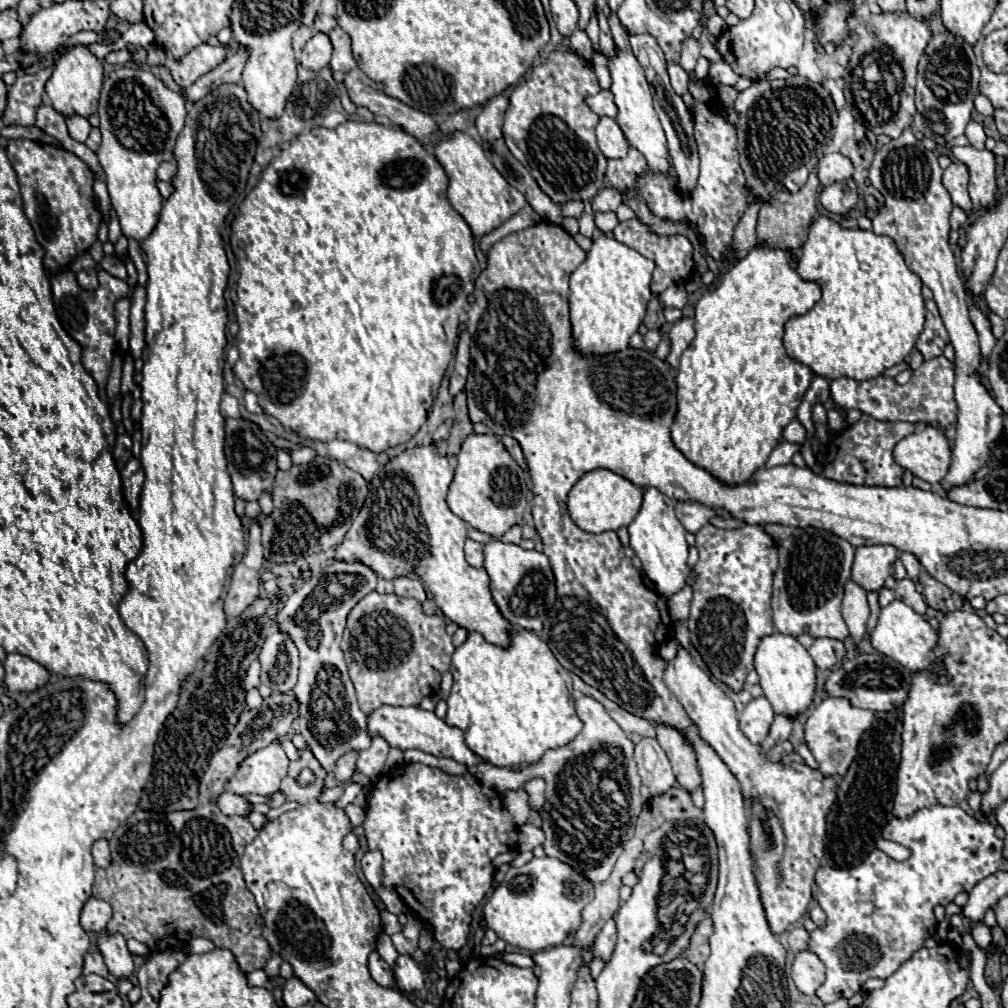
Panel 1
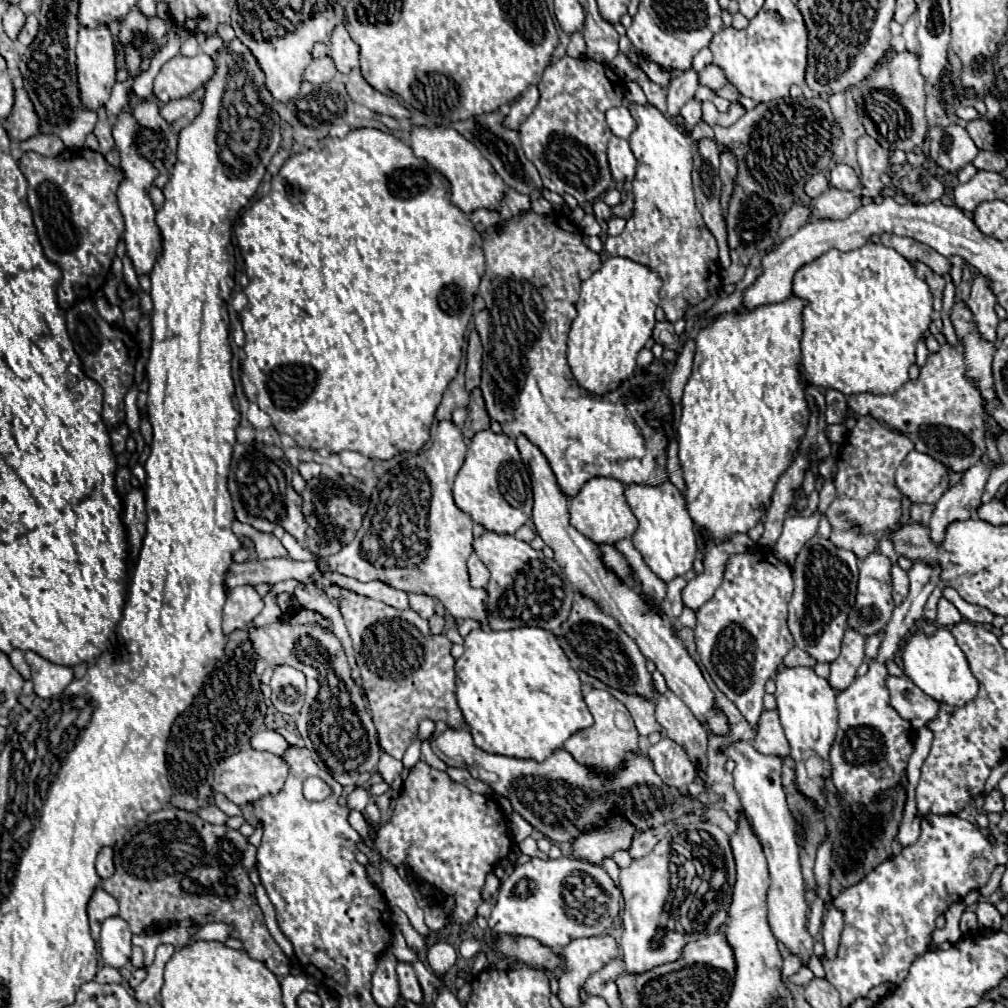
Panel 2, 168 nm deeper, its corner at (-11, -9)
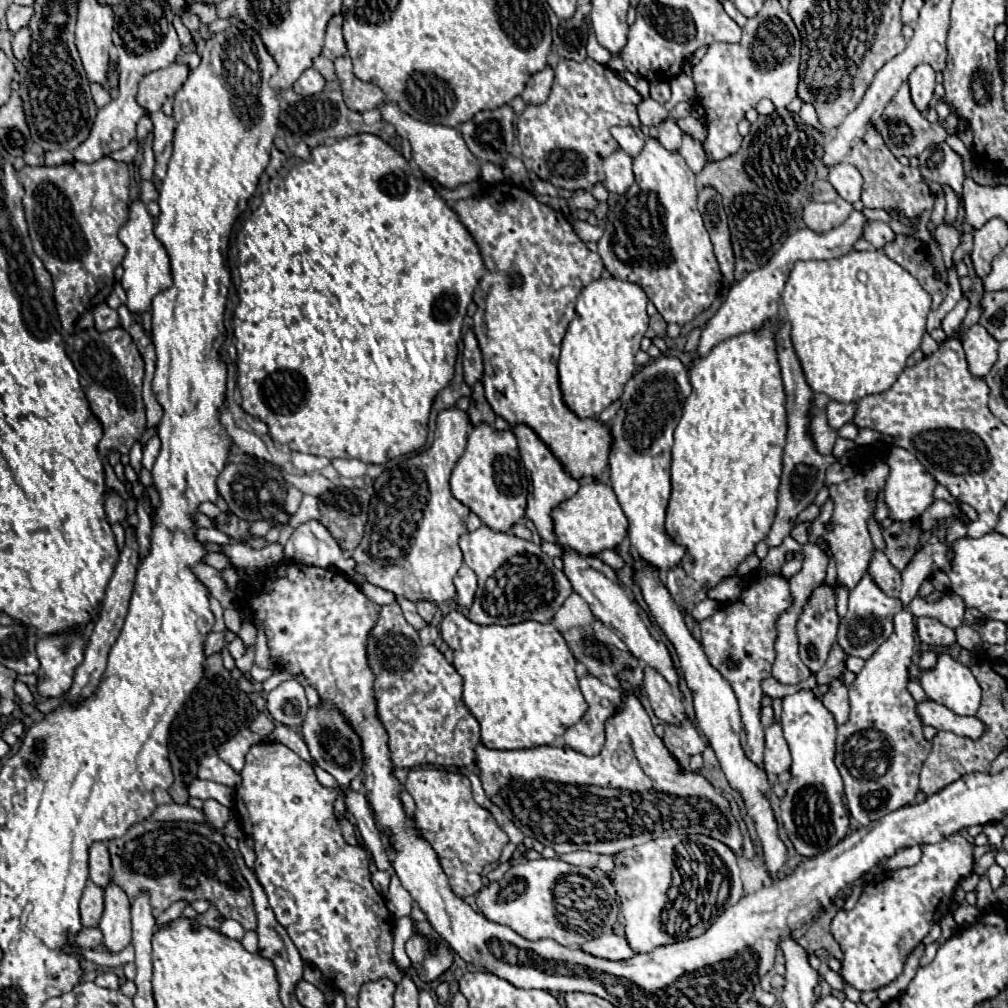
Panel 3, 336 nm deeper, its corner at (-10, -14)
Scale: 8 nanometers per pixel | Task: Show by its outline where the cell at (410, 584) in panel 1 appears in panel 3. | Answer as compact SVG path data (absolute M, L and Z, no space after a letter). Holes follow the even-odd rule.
M422 600L422 602L416 602L416 608L418 608L418 614L426 620L426 622L432 622L432 618L434 618L434 614L436 614L436 604L432 604L432 602L426 602L426 600Z

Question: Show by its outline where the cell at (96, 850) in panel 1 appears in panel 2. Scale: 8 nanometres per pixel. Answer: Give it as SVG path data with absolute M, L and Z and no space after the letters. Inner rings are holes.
M103 847L99 851L99 857L97 857L97 875L101 879L107 879L115 873L115 867L113 867L113 849L111 847Z

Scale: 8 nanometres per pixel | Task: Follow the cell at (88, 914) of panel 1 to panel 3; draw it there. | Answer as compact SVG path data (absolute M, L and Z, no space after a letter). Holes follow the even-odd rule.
M92 880L86 882L82 900L80 900L80 916L86 928L98 928L98 922L104 912L104 890L96 886Z

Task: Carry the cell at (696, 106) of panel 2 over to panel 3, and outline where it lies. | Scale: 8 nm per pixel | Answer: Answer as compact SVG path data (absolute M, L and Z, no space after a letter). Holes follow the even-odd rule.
M684 132L684 138L682 138L682 146L680 146L680 154L684 156L686 164L694 170L694 172L700 172L704 162L706 162L706 154L704 154L704 148L702 148L702 142L700 140L694 140L690 134Z

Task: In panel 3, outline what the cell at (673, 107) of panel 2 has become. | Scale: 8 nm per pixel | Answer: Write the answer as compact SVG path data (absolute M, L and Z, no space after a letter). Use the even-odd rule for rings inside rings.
M668 116L666 120L662 120L658 124L658 140L664 148L668 150L680 150L680 142L682 142L682 130L676 126L676 120L672 116Z

